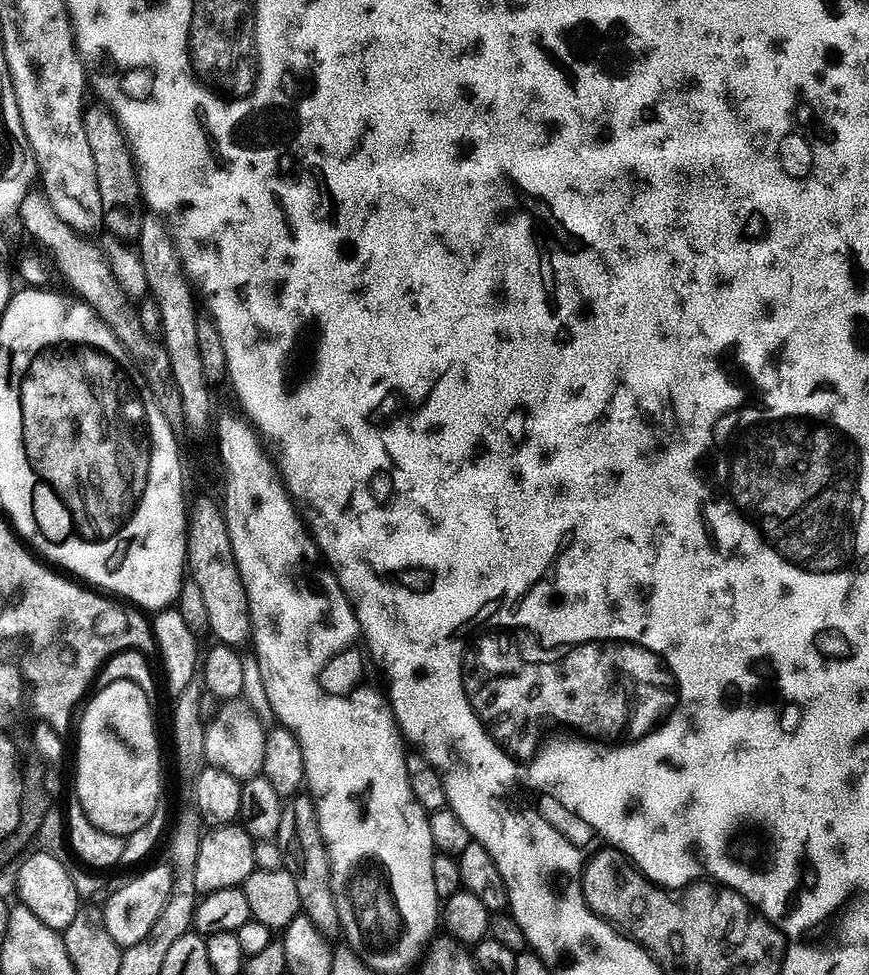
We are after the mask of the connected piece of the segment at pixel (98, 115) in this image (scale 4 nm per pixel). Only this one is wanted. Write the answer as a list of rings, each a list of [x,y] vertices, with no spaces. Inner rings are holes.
[[[104,106],[85,107],[84,125],[90,142],[90,154],[94,154],[94,174],[98,174],[98,194],[102,197],[103,231],[125,242],[135,241],[142,230],[146,215],[145,205],[140,195],[140,183],[136,178],[136,168],[132,163],[132,152],[124,138],[124,131],[111,111]]]

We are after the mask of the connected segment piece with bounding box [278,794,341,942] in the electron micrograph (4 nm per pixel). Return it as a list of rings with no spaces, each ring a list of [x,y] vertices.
[[[297,794],[291,797],[290,804],[290,823],[281,827],[278,837],[283,867],[287,868],[288,873],[294,878],[294,886],[298,886],[298,902],[302,915],[314,924],[328,942],[332,942],[335,941],[335,936],[337,939],[341,935],[341,930],[328,882],[328,848],[325,847],[324,839],[318,830],[312,797]]]

